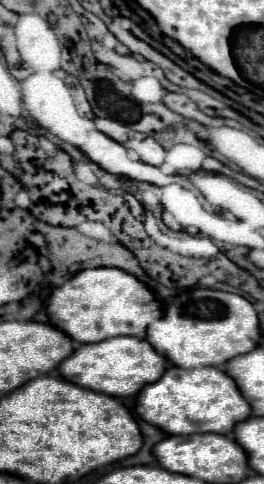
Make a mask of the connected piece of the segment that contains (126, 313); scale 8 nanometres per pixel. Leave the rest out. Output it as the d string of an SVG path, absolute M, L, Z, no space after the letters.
M120 268L80 270L50 294L48 318L78 344L100 342L114 336L144 338L148 324L164 316L156 294L134 274Z

